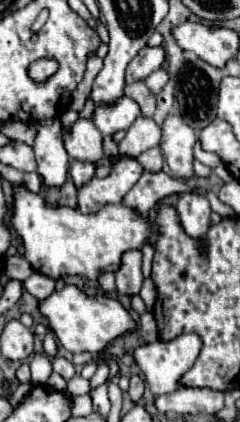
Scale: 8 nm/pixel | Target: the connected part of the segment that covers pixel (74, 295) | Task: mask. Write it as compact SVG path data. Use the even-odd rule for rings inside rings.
M65 285L63 289L53 291L47 299L39 301L39 311L49 321L59 343L71 353L103 351L115 337L135 329L135 321L117 299L107 295L85 295L77 285Z

